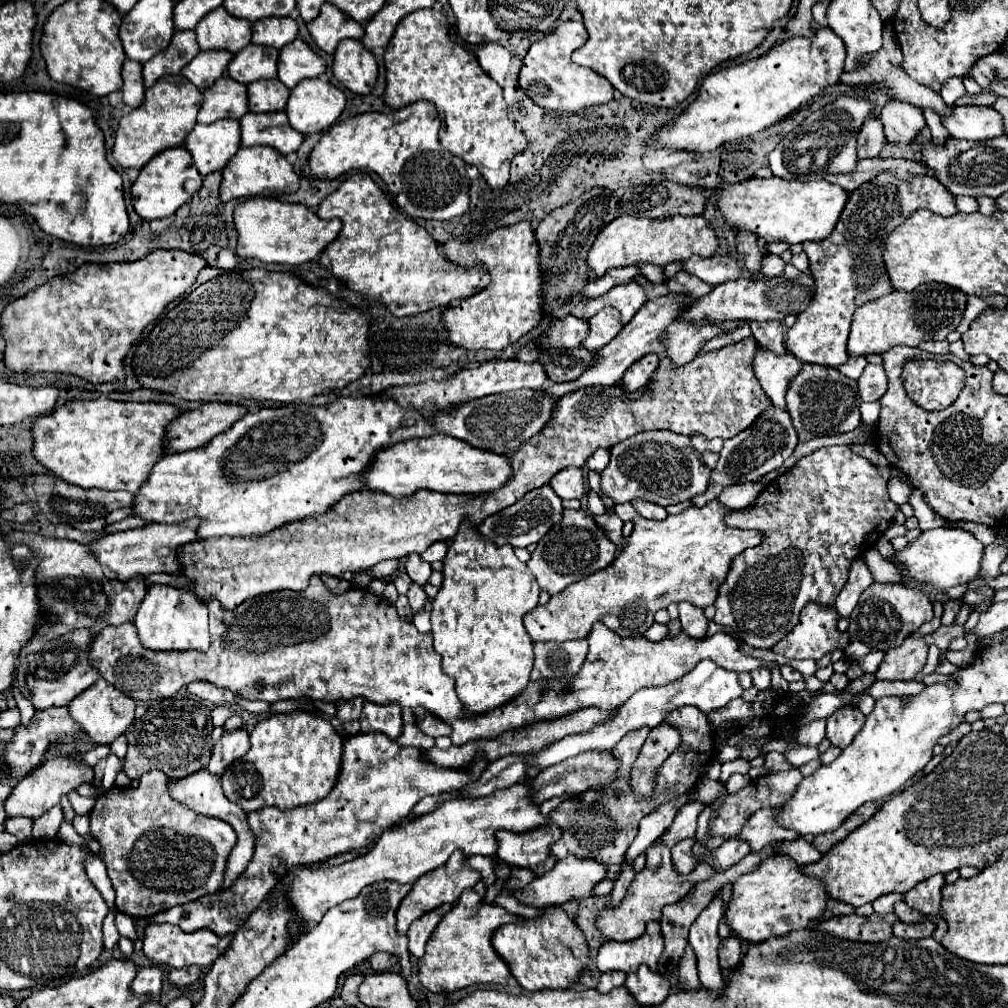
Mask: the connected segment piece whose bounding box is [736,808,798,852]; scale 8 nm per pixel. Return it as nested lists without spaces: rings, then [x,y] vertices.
[[[768,808],[768,810],[754,812],[746,820],[744,828],[740,830],[740,834],[736,838],[748,842],[754,852],[760,852],[768,842],[774,842],[774,840],[796,840],[798,834],[778,826],[774,822],[774,810]]]

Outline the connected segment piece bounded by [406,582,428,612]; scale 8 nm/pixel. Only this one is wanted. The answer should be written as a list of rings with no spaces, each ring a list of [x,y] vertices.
[[[412,582],[412,586],[410,586],[410,590],[408,590],[408,602],[410,602],[410,606],[412,606],[412,610],[416,612],[416,610],[420,610],[422,606],[424,606],[424,602],[426,602],[426,592],[422,590],[422,586],[420,584],[416,584],[416,582]]]

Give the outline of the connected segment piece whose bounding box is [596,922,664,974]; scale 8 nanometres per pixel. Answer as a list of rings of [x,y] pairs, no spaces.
[[[648,922],[644,936],[630,942],[604,942],[598,950],[598,970],[600,972],[636,972],[640,964],[648,964],[654,972],[658,970],[658,960],[664,948],[664,938],[658,922]]]

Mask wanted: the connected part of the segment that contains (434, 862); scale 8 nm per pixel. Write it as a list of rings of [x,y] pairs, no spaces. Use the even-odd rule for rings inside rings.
[[[514,784],[480,800],[448,800],[434,812],[418,816],[416,820],[412,820],[412,824],[392,826],[382,834],[382,838],[372,846],[368,854],[358,856],[348,864],[318,870],[314,870],[312,866],[294,866],[272,890],[268,898],[270,908],[276,908],[278,898],[284,898],[296,912],[296,916],[306,920],[310,926],[316,926],[332,906],[348,898],[356,898],[368,884],[380,880],[416,882],[422,874],[444,866],[450,854],[458,848],[464,850],[466,856],[494,856],[498,848],[498,842],[494,838],[496,830],[528,832],[542,824],[550,824],[550,818],[542,816],[538,812],[538,806],[530,804],[528,784]]]

